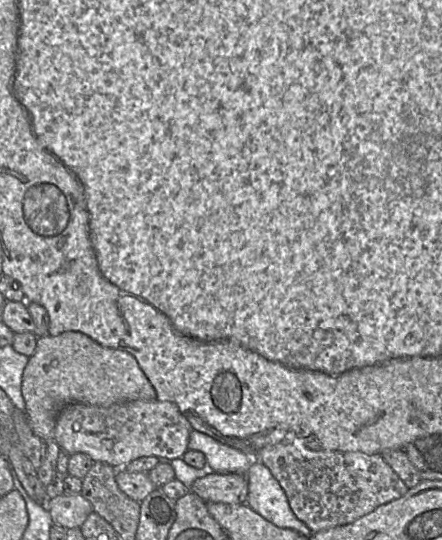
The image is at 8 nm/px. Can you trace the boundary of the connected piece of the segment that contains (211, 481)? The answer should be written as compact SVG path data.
M208 472L190 491L206 503L246 504L248 481L242 473Z

